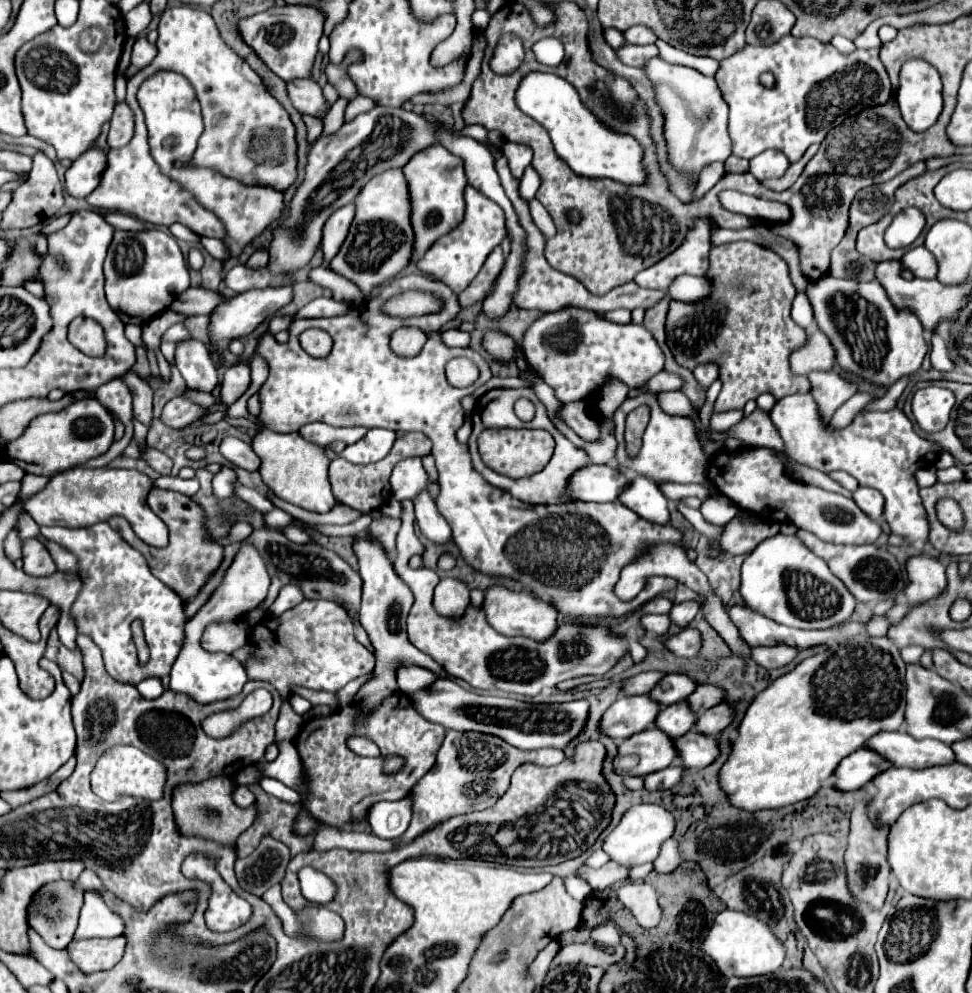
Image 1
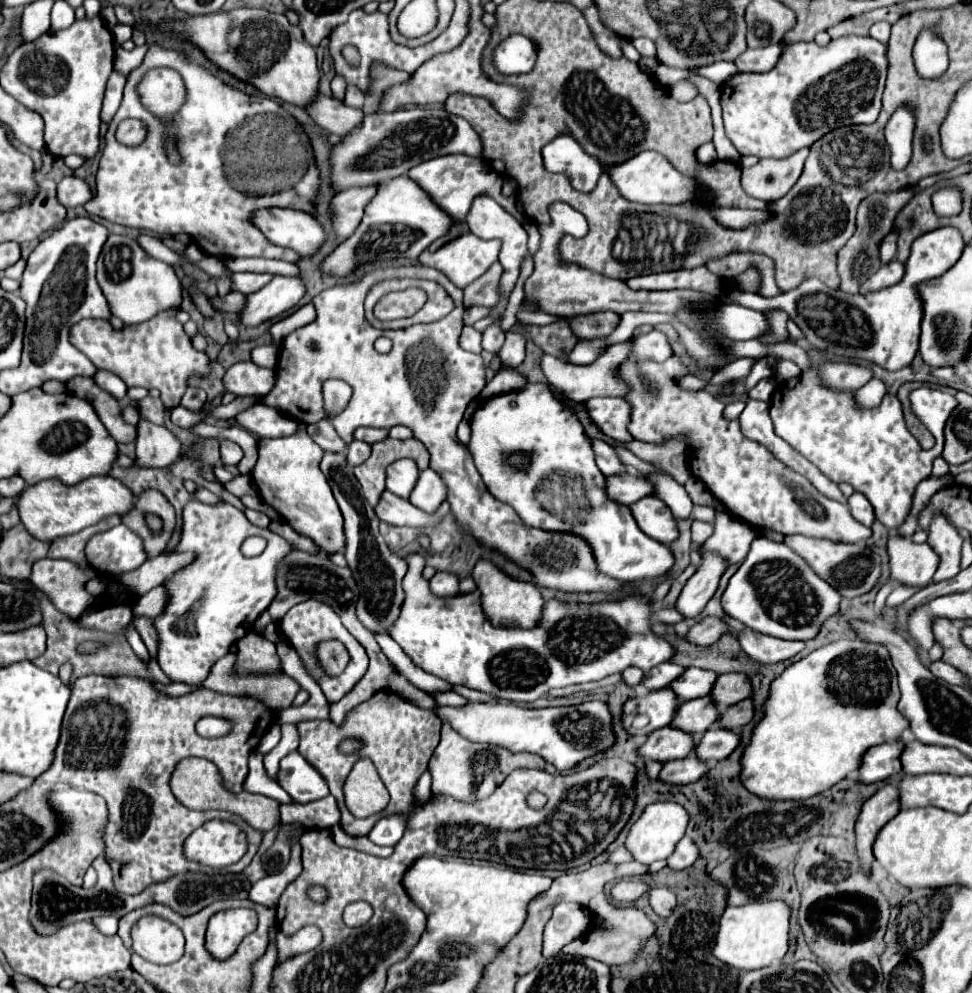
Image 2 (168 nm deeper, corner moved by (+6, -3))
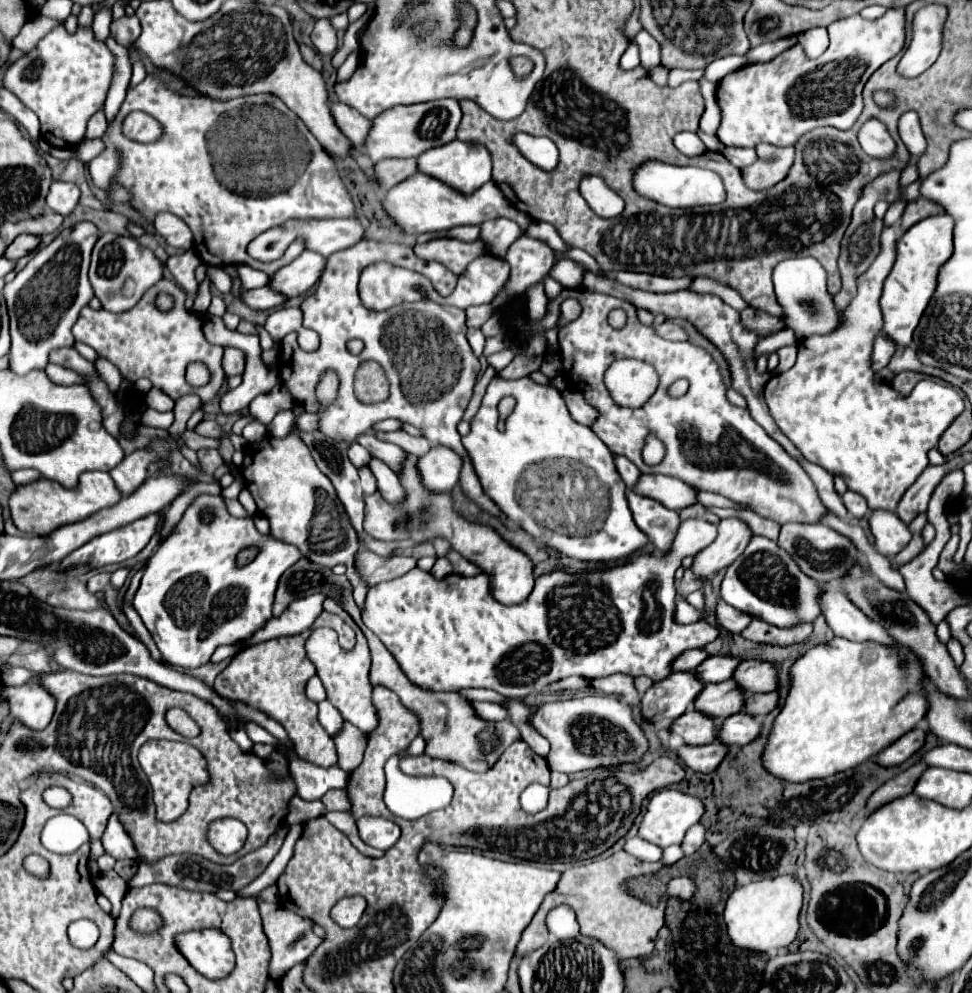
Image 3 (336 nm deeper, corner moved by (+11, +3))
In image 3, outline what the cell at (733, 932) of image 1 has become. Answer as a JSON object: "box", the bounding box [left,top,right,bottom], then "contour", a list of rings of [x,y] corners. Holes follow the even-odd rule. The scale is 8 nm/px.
{"box":[724,875,802,953],"contour":[[[790,875],[778,879],[762,879],[738,887],[728,897],[724,909],[728,937],[734,947],[754,953],[766,953],[770,949],[788,947],[798,933],[800,907],[802,907],[802,885]]]}

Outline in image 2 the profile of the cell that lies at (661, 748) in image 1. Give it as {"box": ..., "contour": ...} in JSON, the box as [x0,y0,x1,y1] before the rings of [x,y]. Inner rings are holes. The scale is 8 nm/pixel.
{"box":[639,725,697,763],"contour":[[[667,725],[667,727],[651,733],[649,739],[639,747],[639,753],[645,759],[655,759],[655,761],[665,763],[671,759],[687,757],[695,749],[695,745],[697,745],[697,741],[691,733]]]}

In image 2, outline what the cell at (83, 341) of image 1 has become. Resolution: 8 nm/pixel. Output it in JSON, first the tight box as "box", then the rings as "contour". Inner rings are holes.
{"box":[71,309,211,409],"contour":[[[167,309],[147,323],[125,325],[123,329],[113,329],[111,323],[103,319],[83,319],[71,327],[71,343],[99,369],[117,373],[127,387],[159,389],[163,405],[173,409],[181,403],[181,397],[187,389],[187,379],[191,375],[207,377],[211,373],[211,359],[207,353],[193,349],[189,335],[175,319],[177,313],[179,309]]]}

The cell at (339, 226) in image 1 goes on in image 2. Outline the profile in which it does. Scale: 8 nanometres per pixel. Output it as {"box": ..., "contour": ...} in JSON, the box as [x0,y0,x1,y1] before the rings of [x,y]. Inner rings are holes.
{"box":[333,185,377,239],"contour":[[[369,185],[363,189],[345,189],[333,199],[333,229],[339,239],[347,239],[359,227],[363,211],[375,193],[377,185]]]}

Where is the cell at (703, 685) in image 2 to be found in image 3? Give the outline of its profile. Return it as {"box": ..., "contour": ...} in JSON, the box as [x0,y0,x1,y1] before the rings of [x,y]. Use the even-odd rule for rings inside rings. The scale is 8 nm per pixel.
{"box":[692,657,740,683],"contour":[[[708,657],[698,665],[692,675],[698,677],[702,683],[720,683],[728,681],[734,673],[734,667],[740,663],[740,659],[728,659],[728,657]]]}

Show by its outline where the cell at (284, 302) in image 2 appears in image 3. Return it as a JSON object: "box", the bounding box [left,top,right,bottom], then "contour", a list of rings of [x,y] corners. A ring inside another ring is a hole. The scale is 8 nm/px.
{"box":[268,251,326,299],"contour":[[[304,251],[298,259],[294,259],[290,265],[278,269],[272,277],[268,287],[276,293],[292,299],[302,293],[306,293],[322,275],[326,267],[326,259],[314,251]]]}

